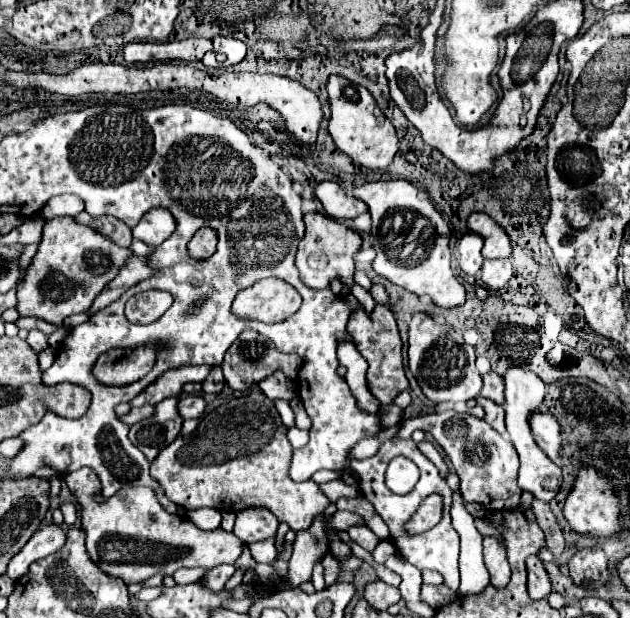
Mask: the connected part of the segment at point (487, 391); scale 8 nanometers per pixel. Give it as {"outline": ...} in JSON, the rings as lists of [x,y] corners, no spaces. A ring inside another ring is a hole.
{"outline":[[[494,372],[487,373],[482,378],[483,386],[481,395],[483,395],[483,397],[489,397],[489,399],[495,401],[496,404],[503,405],[505,401],[503,378]]]}

